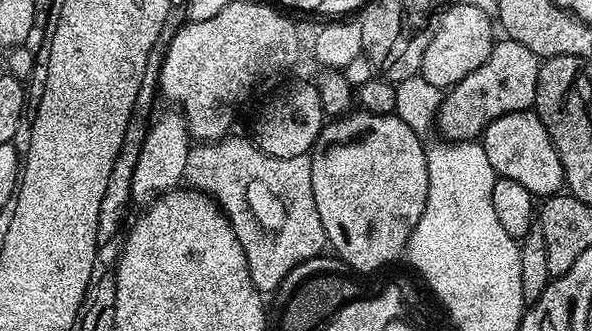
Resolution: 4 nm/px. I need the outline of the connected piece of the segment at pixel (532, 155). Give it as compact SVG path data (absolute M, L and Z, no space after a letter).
M533 111L513 112L496 118L486 127L480 143L499 177L520 182L535 198L549 198L563 191L566 167L540 118Z

